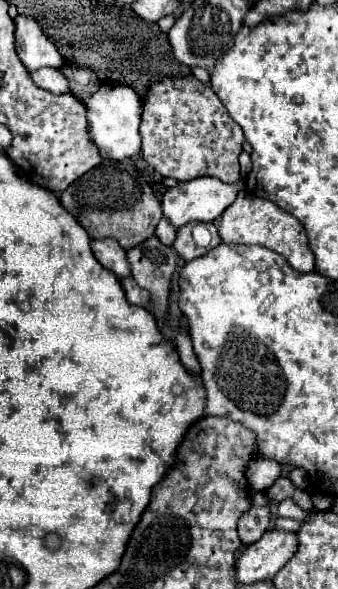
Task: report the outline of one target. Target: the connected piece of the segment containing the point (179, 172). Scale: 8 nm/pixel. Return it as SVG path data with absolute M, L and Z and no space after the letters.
M194 76L162 78L148 88L140 136L142 158L162 176L176 180L216 176L222 182L236 182L240 178L238 156L242 152L244 132L228 116L218 96L212 94L212 88Z

